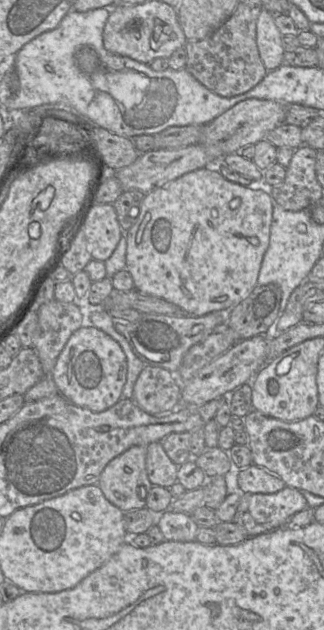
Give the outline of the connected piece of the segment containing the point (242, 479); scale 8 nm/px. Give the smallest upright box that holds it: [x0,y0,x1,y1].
[237,464,286,494]

